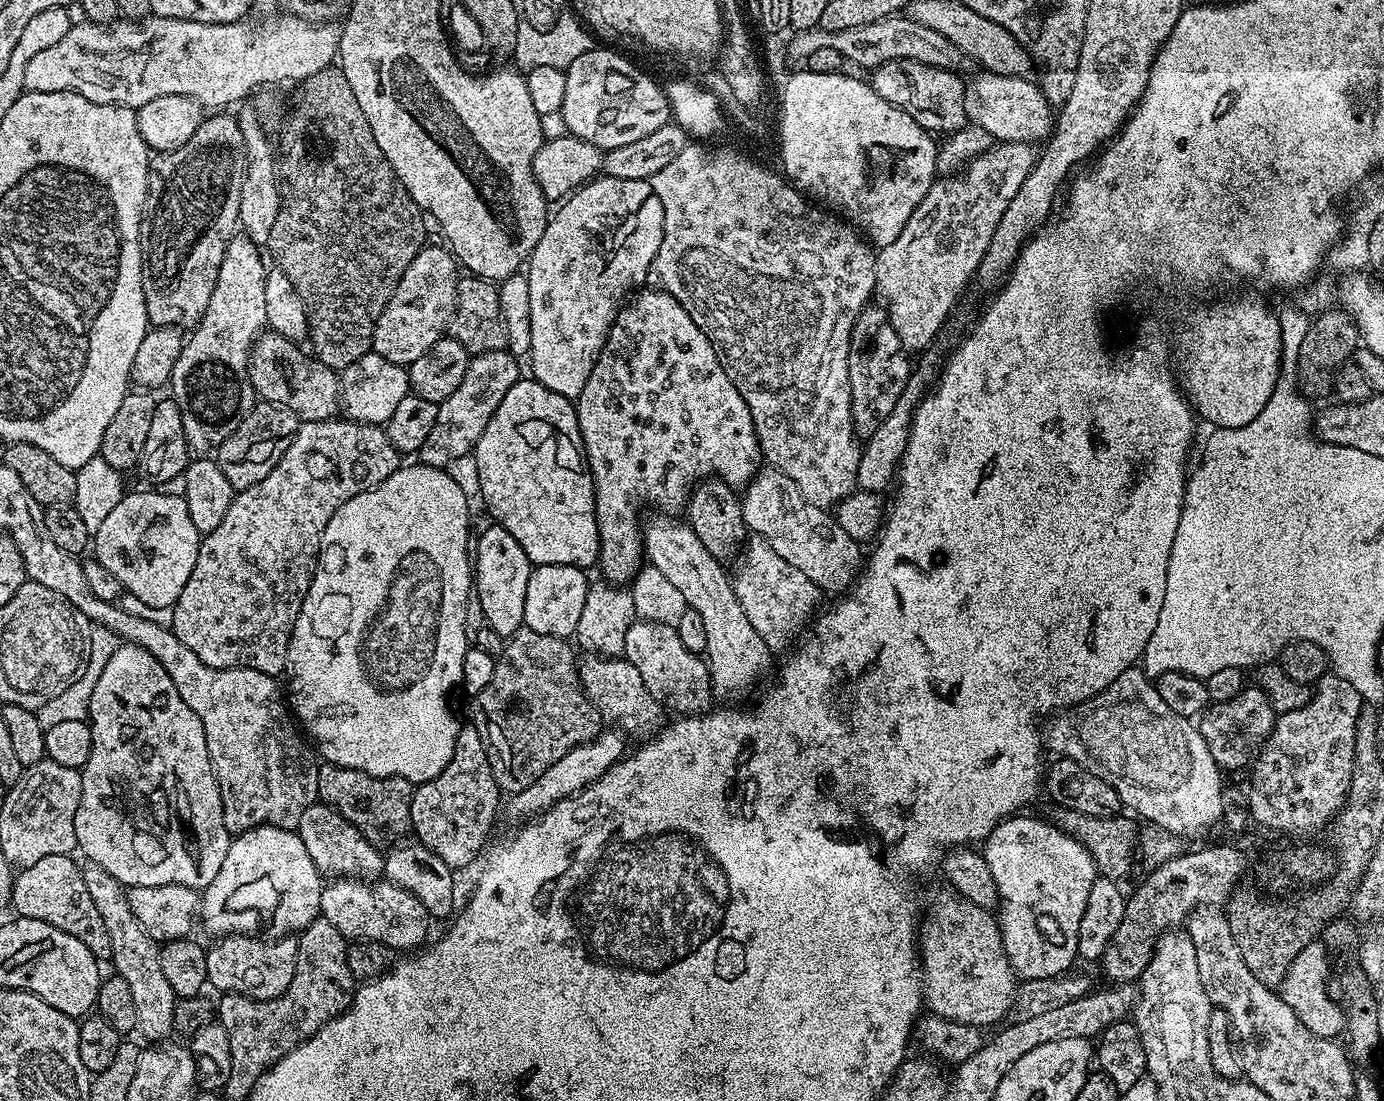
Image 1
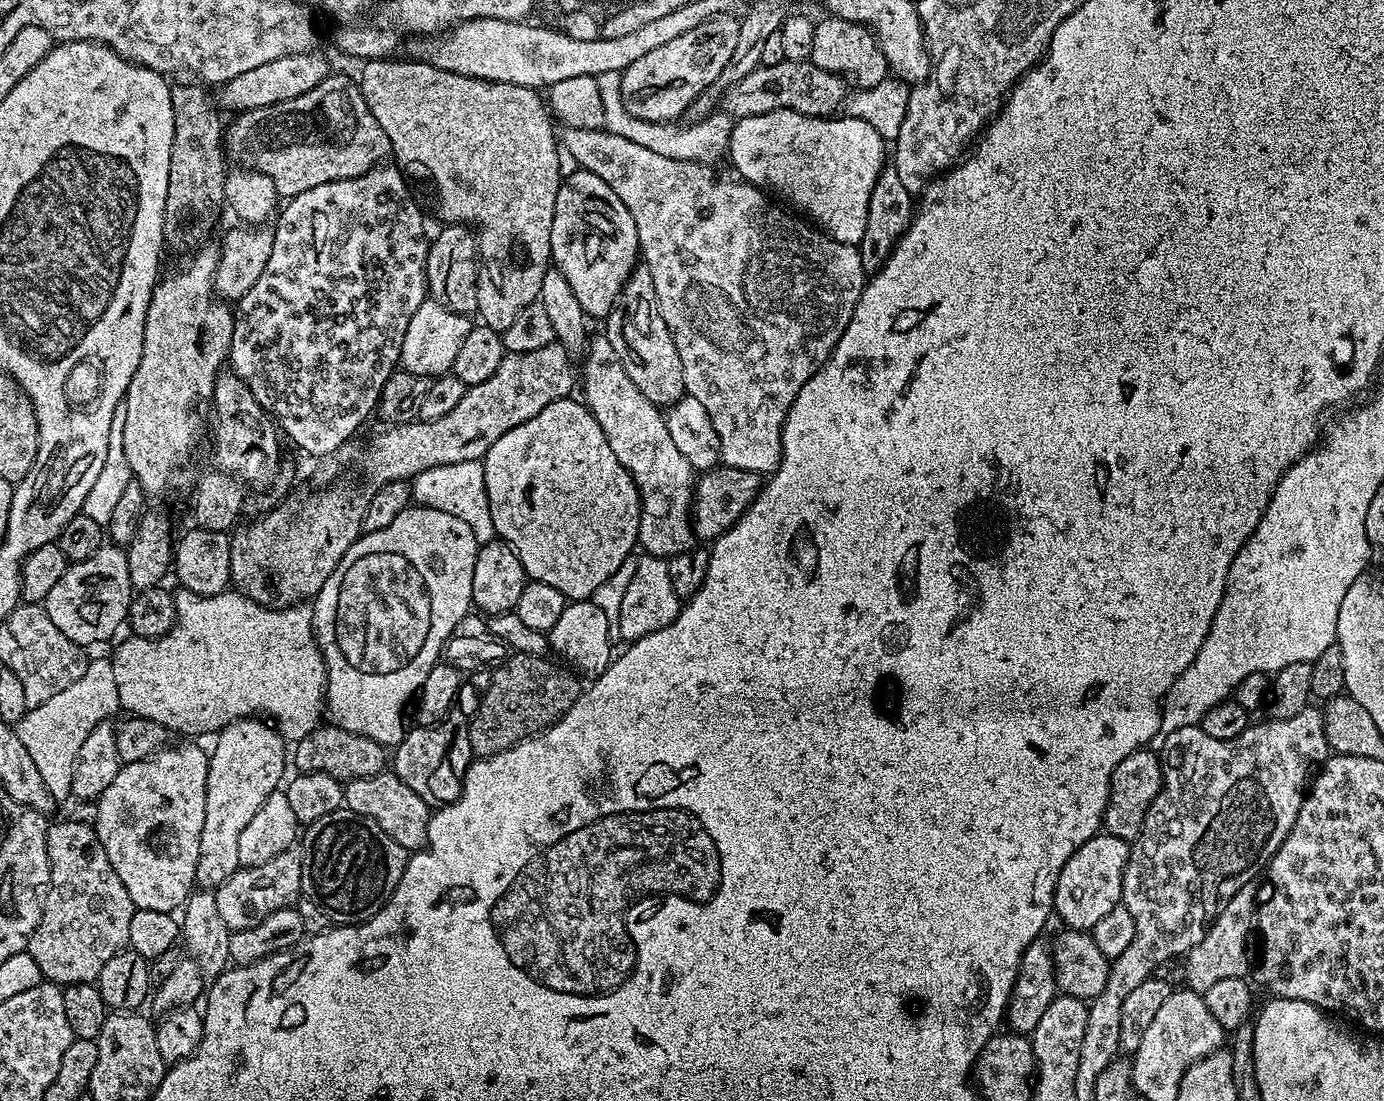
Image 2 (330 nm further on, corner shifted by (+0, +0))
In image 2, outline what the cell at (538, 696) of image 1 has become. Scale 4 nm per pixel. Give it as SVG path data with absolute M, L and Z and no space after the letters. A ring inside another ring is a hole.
M523 654L509 655L503 664L495 665L490 672L492 681L489 682L488 689L485 690L484 697L481 698L480 705L476 708L476 713L471 713L468 722L473 757L493 756L502 750L513 748L518 742L538 736L551 724L558 723L566 714L566 710L574 706L574 702L582 691L581 681L571 671L565 671L563 672L558 665L551 664L544 656Z

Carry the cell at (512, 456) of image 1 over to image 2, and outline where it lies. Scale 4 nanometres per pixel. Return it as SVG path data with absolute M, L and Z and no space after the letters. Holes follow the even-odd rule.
M565 398L550 402L550 406L534 414L530 422L522 422L522 426L514 426L514 430L502 434L502 438L498 438L498 442L494 442L490 450L486 450L482 463L486 484L484 498L490 510L490 518L494 522L496 536L505 544L510 545L514 554L518 554L518 562L522 562L524 575L529 581L546 582L546 586L554 586L554 590L558 590L569 601L586 600L591 598L594 590L598 590L598 586L602 586L602 582L606 582L606 578L610 578L610 574L614 574L614 570L618 570L618 566L622 566L622 562L626 562L628 556L633 555L638 544L638 522L640 521L640 495L636 489L636 483L634 478L630 478L626 466L618 462L614 450L610 450L610 442L606 442L606 434L602 434L602 426L598 426L588 405L579 399Z

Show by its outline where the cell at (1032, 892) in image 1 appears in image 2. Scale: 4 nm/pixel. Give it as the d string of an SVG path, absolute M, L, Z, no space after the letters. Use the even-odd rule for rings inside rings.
M1097 834L1090 838L1074 854L1070 854L1070 862L1062 866L1062 874L1058 874L1058 886L1054 894L1054 912L1065 920L1072 930L1091 930L1110 910L1121 907L1122 882L1124 867L1130 851L1129 841L1114 838L1107 834Z

